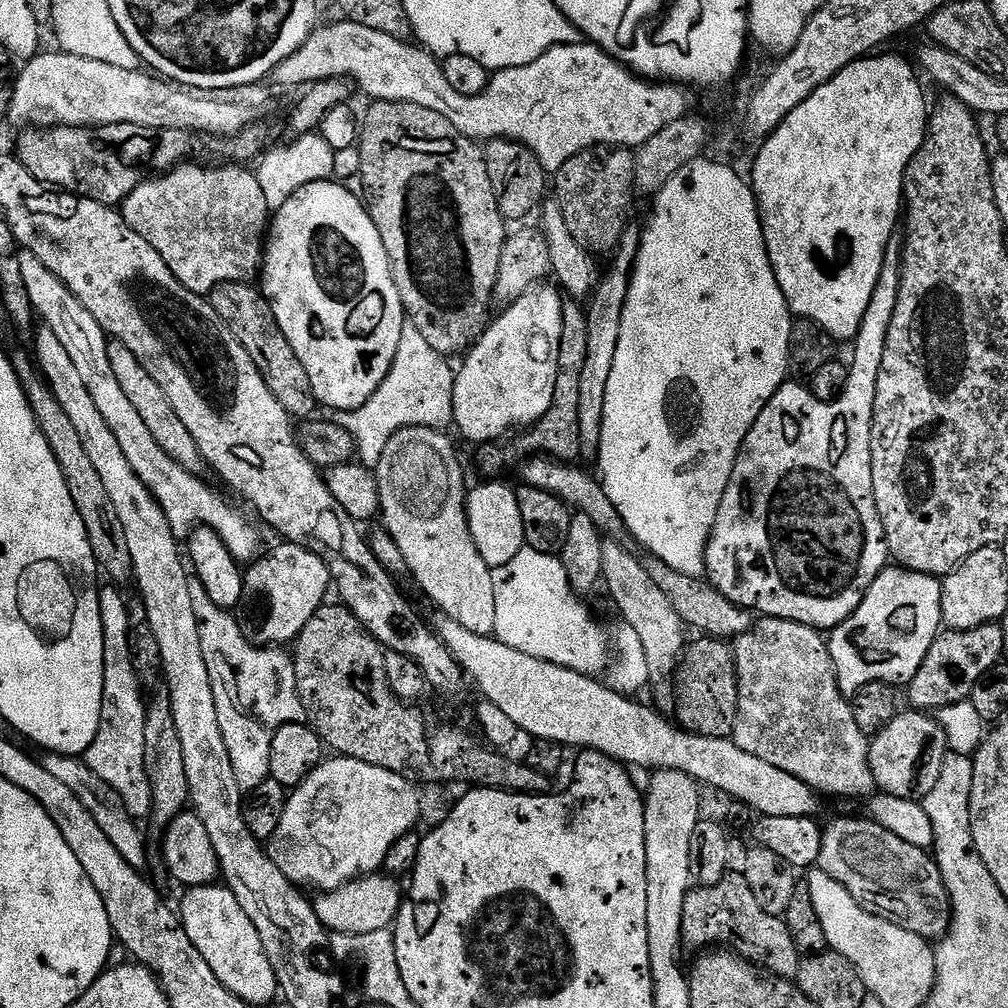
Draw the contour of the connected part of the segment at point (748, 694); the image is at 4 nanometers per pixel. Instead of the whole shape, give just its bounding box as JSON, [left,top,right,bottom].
[731,617,876,798]

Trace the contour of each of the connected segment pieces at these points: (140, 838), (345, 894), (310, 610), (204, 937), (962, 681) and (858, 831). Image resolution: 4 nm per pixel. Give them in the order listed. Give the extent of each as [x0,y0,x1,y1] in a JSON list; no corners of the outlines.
[[42,752,150,870],[314,874,402,936],[238,542,332,646],[178,882,277,1006],[907,623,1006,710],[818,818,952,942]]

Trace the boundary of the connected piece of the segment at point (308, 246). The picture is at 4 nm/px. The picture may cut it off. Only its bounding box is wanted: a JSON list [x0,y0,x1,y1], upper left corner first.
[262,179,406,412]

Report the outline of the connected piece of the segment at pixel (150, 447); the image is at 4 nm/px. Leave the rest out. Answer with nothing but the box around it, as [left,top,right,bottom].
[20,258,262,561]

